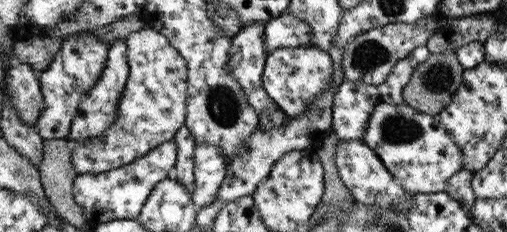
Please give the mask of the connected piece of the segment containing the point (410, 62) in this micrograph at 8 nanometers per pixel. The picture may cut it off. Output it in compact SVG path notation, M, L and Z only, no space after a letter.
M421 46L408 57L398 60L385 83L377 87L377 92L382 102L395 105L405 104L402 97L403 88L411 80L415 68L425 62L429 56L431 56L431 52L429 52L427 46Z

